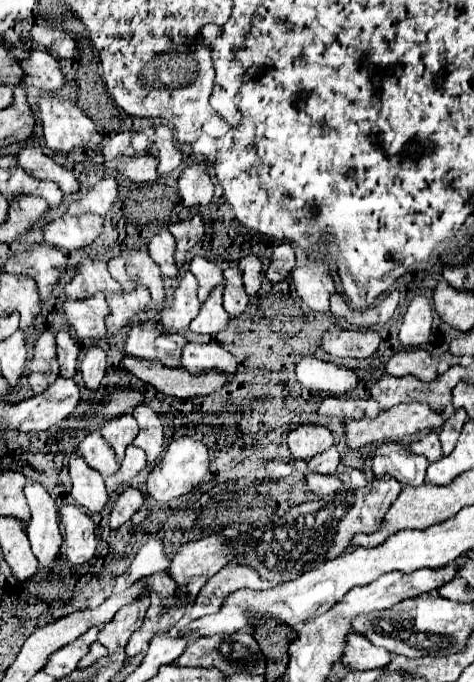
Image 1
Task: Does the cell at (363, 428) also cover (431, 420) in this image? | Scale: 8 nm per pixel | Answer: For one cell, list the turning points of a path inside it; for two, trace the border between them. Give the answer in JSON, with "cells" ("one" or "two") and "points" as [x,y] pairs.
{"cells":"one","points":[[397,417]]}

